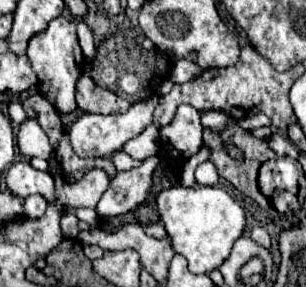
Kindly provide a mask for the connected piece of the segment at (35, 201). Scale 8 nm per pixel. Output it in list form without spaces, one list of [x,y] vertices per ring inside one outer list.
[[[31,195],[31,197],[25,199],[23,209],[25,209],[25,215],[29,219],[39,219],[47,209],[47,201],[41,195]]]

